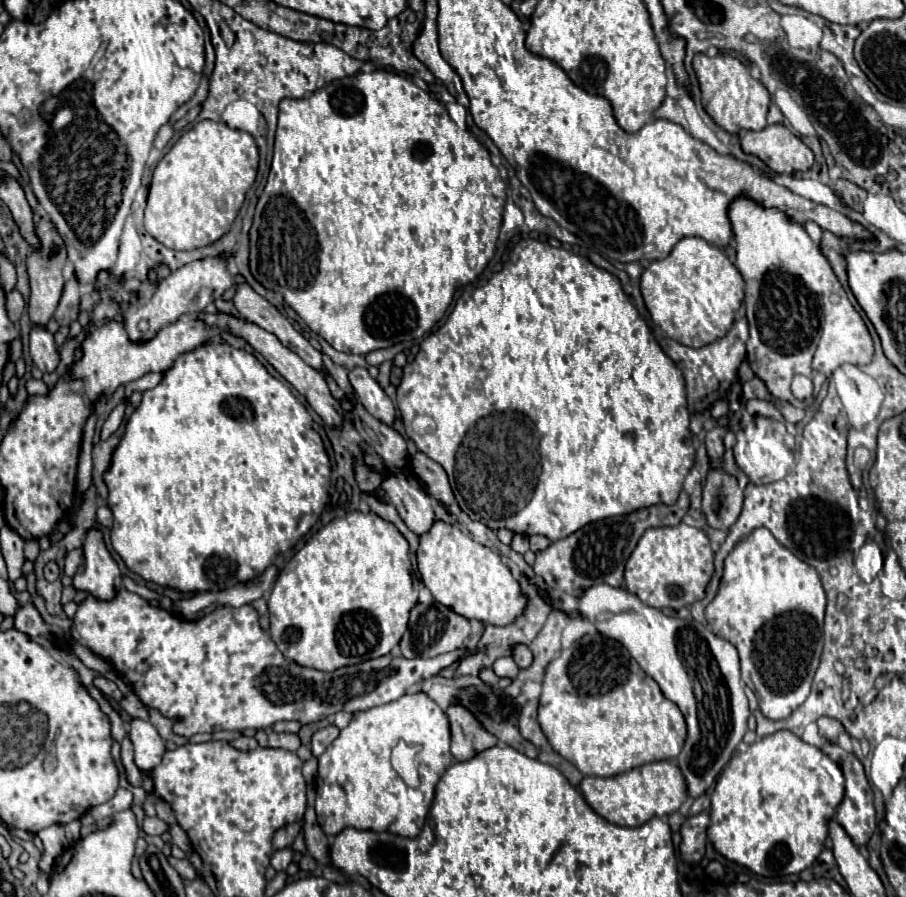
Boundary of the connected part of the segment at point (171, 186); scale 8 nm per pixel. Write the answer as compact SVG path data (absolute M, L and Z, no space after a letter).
M202 120L170 148L154 170L144 228L152 238L172 250L194 250L222 238L238 210L244 194L254 184L258 148L248 132L228 128L224 122Z

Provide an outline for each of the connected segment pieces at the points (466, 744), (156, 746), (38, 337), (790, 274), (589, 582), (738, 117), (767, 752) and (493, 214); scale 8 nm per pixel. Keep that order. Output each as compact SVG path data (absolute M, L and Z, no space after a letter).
M456 698L450 702L446 714L452 728L452 756L456 760L468 760L474 754L496 746L496 736L486 732L486 728L480 728L476 716L472 716L468 708L460 708Z
M132 718L128 738L134 744L134 762L142 772L150 772L162 762L166 752L164 740L148 720Z
M34 326L30 330L30 356L42 372L52 372L58 364L58 350L54 336L42 326Z
M746 194L736 196L728 206L728 218L732 224L732 240L736 246L736 268L740 270L746 282L746 318L750 328L750 338L746 342L748 360L756 376L766 384L768 392L786 400L798 408L806 408L806 402L796 400L790 392L790 382L796 374L804 374L814 382L814 394L818 394L824 384L824 376L812 368L812 356L816 356L816 344L820 344L820 324L828 320L828 312L836 312L836 304L850 304L846 292L836 280L828 260L822 256L818 244L806 234L802 224L796 224L780 208L766 208L758 200L752 200Z
M682 490L678 502L674 502L672 506L658 504L658 506L650 506L650 508L640 508L632 514L592 522L592 524L580 528L578 532L570 534L568 538L558 540L550 548L538 552L534 572L538 576L542 576L550 588L554 588L558 592L560 590L568 592L572 596L578 596L580 588L584 588L584 586L594 586L594 584L622 586L624 564L626 564L628 556L632 554L632 550L636 548L640 536L648 528L654 528L654 526L676 526L684 518L688 508L690 508L690 496Z
M696 54L692 60L696 78L702 90L702 102L708 114L728 132L736 134L740 130L762 130L766 126L766 112L770 104L770 94L762 82L750 76L750 68L738 58L728 54L718 54L714 58L706 54Z
M788 730L774 732L760 742L754 742L744 752L736 752L728 766L720 772L710 806L708 838L716 852L730 862L742 864L760 876L798 874L812 866L824 848L828 836L826 820L834 816L834 810L844 798L844 776L838 764L834 764L820 748L810 746L796 738Z
M376 70L376 72L356 72L352 76L346 76L342 80L334 80L330 84L326 84L322 90L316 90L312 96L308 98L300 98L300 100L282 100L280 102L280 114L278 114L278 130L276 130L276 144L274 144L274 160L272 160L272 166L270 166L270 174L268 174L268 182L266 182L266 188L262 192L262 196L258 198L258 204L256 204L256 214L254 214L254 224L252 224L252 230L250 230L250 268L252 268L252 274L254 278L268 290L274 290L274 292L280 292L286 300L286 304L310 326L312 332L320 334L332 348L340 350L340 352L350 352L350 354L368 354L368 352L374 352L374 350L380 350L384 348L390 348L398 342L408 342L408 340L420 340L426 332L432 330L432 326L436 322L440 322L440 318L446 314L452 298L454 298L454 292L458 286L462 284L468 284L468 282L474 282L482 272L484 268L488 266L488 262L492 260L494 256L494 250L496 250L496 242L498 242L498 232L500 232L500 224L502 224L502 212L504 212L504 204L506 204L506 184L504 180L500 178L500 172L498 168L490 162L490 154L484 146L478 144L478 140L468 132L468 130L460 130L452 118L448 116L448 110L444 106L444 102L436 100L430 92L418 88L412 80L396 74L396 72L386 72L386 70Z

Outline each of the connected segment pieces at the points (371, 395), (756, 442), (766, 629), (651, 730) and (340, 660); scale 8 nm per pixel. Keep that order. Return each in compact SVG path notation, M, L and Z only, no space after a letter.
M352 368L348 378L350 378L350 384L352 384L358 400L364 404L364 408L380 422L392 426L394 414L396 414L394 404L386 396L386 392L380 388L380 384L368 374L368 370L366 368Z
M756 416L752 424L741 428L740 432L736 434L738 442L734 446L734 458L736 458L736 464L740 466L740 470L748 476L750 484L761 485L778 482L792 468L794 452L786 444L784 432L786 432L786 428L784 428L782 422L776 422L772 418Z
M756 528L726 556L718 592L714 600L706 606L706 620L712 626L714 634L736 646L744 680L756 692L760 710L766 718L784 720L808 698L810 684L822 652L824 610L826 594L816 568L796 558L772 536L768 528Z
M586 634L548 664L538 722L554 752L572 762L584 776L616 776L648 762L674 760L686 736L686 722L680 708L664 700L660 686L632 660L630 652L604 634Z
M348 512L346 518L336 518L318 530L280 572L268 598L270 636L288 660L332 672L388 654L406 632L408 616L416 602L418 592L412 584L412 562L406 538L392 522L372 512Z

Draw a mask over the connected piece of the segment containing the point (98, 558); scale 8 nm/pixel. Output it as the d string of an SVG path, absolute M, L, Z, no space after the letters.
M88 532L82 550L86 558L86 570L84 574L76 574L72 578L74 588L96 596L98 600L114 600L122 586L122 574L102 542L102 532Z

